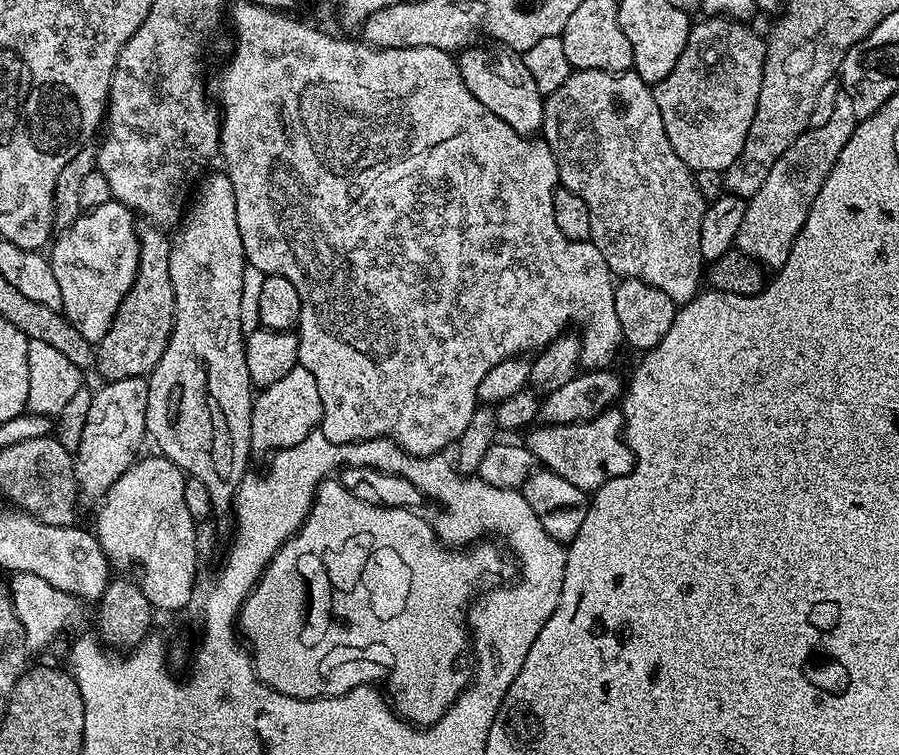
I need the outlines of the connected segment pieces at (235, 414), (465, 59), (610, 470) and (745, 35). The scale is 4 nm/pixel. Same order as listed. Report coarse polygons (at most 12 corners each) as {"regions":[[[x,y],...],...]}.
{"regions":[[[227,171],[171,237],[150,440],[232,500],[253,455],[246,267]],[[465,47],[460,77],[520,136],[544,127],[544,96],[523,55]],[[624,414],[544,422],[524,447],[591,494],[630,474]],[[712,14],[652,88],[693,173],[740,159],[766,40]]]}

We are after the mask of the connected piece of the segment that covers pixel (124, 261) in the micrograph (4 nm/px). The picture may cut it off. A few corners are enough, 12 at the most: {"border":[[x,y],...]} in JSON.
{"border":[[117,200],[55,237],[64,316],[95,346],[136,277],[133,213]]}

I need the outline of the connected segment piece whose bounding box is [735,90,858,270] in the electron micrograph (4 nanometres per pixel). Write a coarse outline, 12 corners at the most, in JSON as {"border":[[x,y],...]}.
{"border":[[842,90],[770,166],[735,247],[779,270],[857,123]]}

